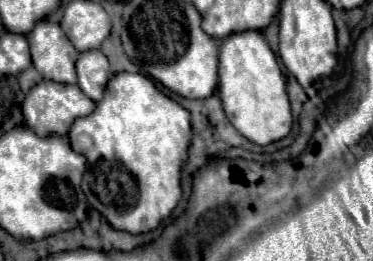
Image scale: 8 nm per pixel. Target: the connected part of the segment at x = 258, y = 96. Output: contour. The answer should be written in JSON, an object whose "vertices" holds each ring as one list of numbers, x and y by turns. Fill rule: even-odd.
{"vertices":[[261,31,233,33,223,39,219,53,219,97,231,125,249,141,269,145,283,139,293,123,285,77]]}

